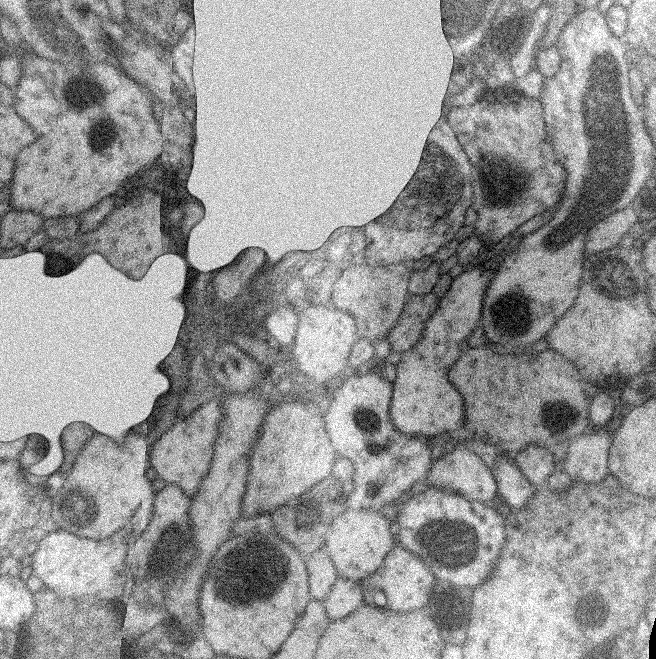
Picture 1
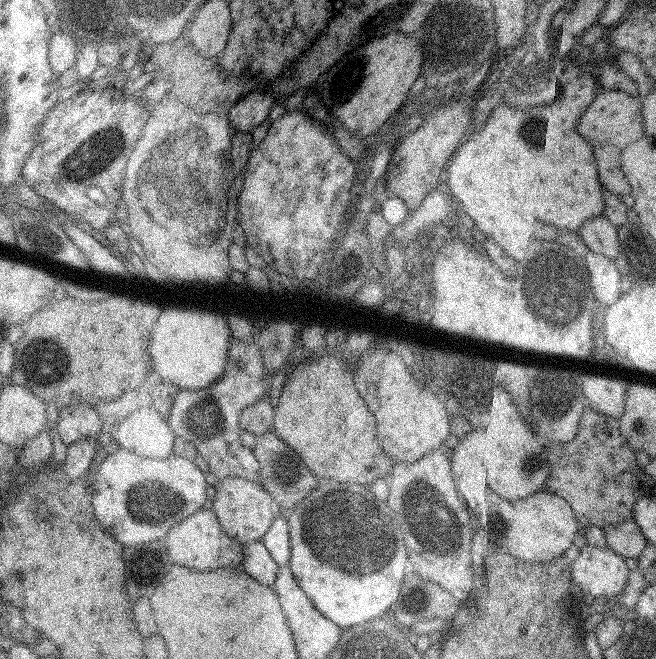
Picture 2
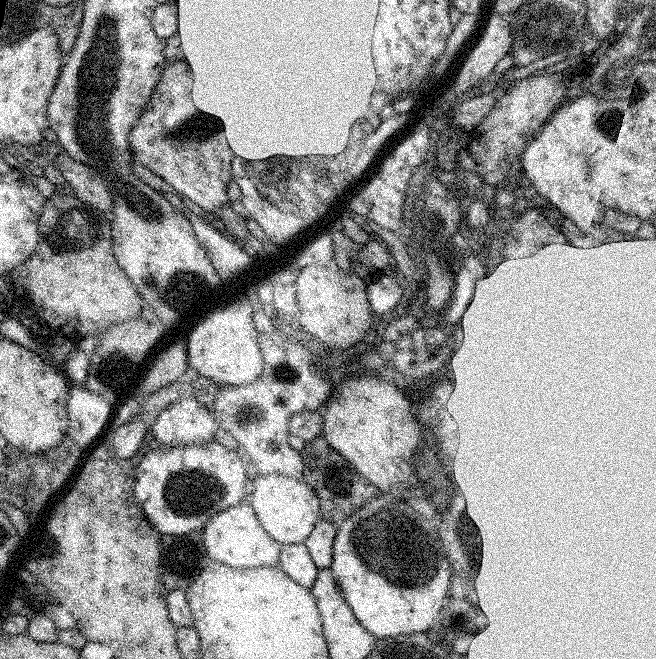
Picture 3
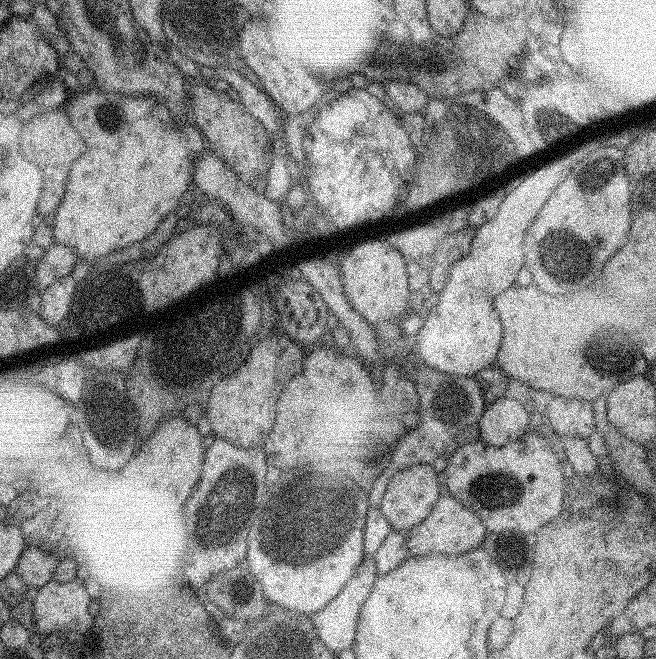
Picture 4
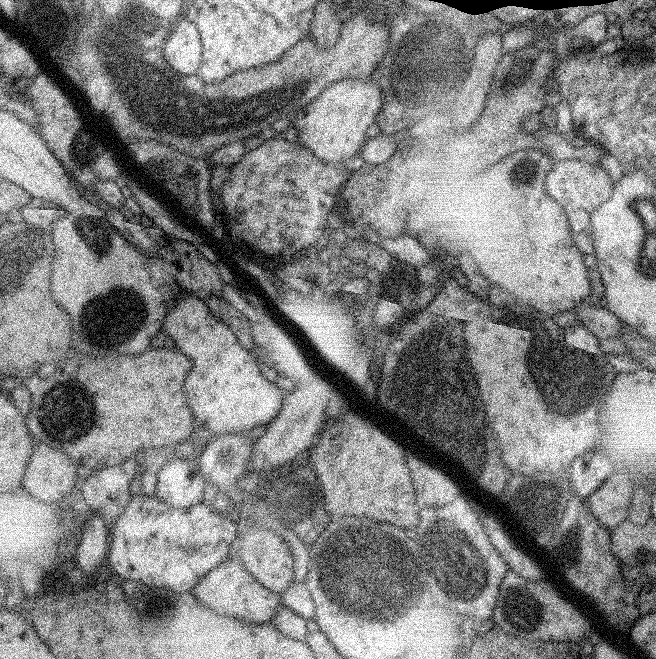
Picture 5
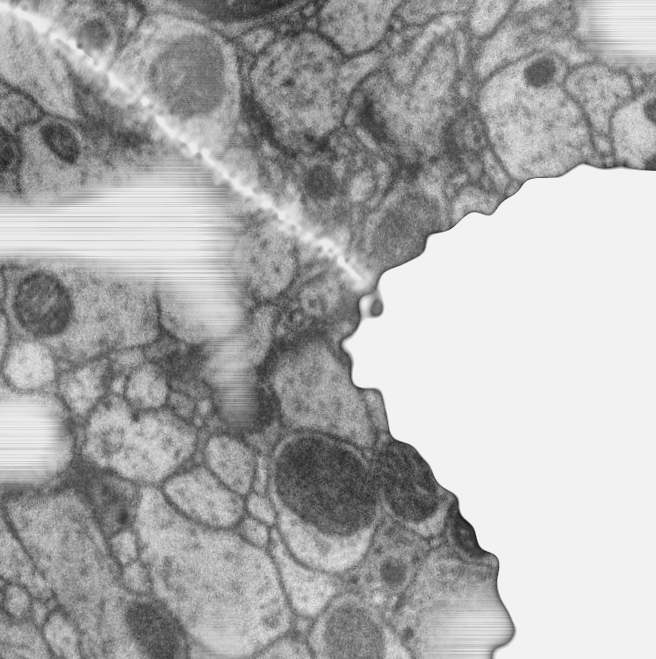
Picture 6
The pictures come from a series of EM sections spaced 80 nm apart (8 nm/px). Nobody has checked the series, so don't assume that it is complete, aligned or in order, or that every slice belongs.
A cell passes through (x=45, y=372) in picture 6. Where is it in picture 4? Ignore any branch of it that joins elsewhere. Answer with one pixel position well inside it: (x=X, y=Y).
(x=631, y=407)

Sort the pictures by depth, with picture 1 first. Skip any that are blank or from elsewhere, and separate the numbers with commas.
1, 3, 2, 4, 5, 6

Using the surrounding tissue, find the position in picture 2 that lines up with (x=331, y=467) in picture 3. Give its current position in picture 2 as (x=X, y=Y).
(x=284, y=460)

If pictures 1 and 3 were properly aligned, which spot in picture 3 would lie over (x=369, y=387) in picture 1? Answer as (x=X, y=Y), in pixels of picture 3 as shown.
(x=282, y=340)

